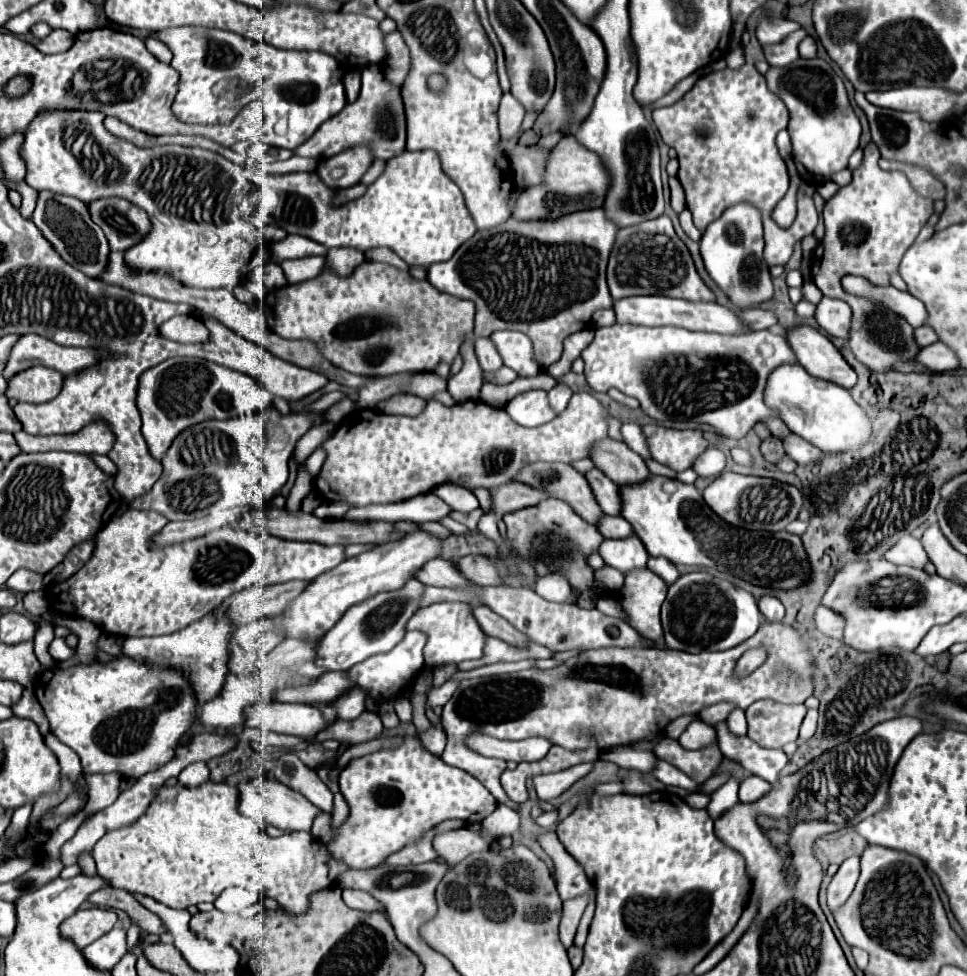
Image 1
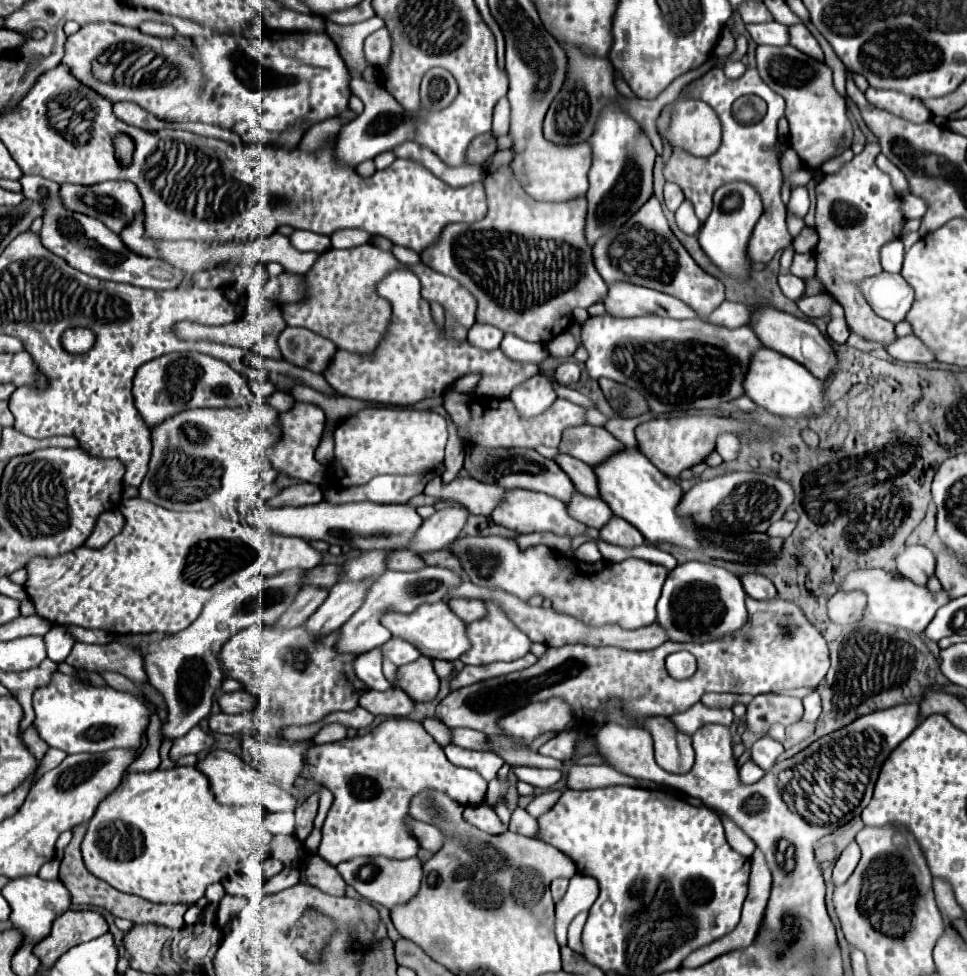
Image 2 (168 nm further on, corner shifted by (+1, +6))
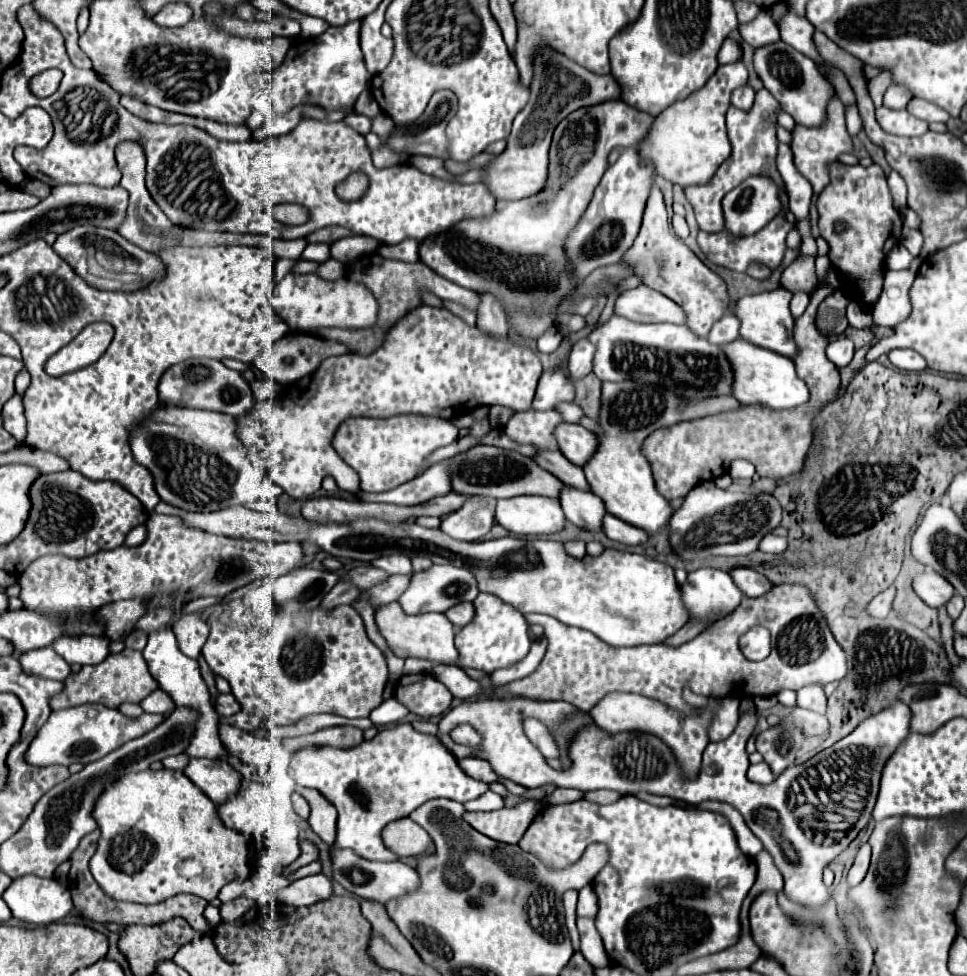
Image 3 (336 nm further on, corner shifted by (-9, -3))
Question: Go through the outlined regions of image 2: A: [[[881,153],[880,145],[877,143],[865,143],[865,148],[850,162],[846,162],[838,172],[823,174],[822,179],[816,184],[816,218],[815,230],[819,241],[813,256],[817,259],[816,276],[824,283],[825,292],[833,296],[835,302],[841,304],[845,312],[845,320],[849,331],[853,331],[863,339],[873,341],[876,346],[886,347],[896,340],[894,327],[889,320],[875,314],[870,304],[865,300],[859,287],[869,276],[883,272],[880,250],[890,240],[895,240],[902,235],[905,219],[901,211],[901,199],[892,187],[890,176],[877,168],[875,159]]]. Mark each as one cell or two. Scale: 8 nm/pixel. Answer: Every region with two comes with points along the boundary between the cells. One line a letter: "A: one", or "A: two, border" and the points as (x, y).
A: one

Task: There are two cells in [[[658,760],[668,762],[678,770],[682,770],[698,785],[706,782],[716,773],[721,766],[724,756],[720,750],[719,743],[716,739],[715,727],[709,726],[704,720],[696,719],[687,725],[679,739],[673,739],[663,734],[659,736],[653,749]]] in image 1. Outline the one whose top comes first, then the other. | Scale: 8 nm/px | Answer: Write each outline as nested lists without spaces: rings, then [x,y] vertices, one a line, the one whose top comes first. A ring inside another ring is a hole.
[[[696,719],[687,725],[678,741],[687,751],[705,748],[717,741],[716,730],[704,720]]]
[[[665,734],[659,736],[653,751],[658,760],[668,762],[678,770],[682,770],[694,782],[698,782],[698,785],[711,778],[724,759],[718,741],[705,748],[687,751],[681,747],[678,739]]]

